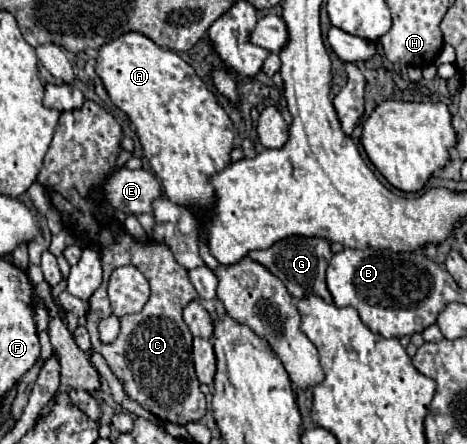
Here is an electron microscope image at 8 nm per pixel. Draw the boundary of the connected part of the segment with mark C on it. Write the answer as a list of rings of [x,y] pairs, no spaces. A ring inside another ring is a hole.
[[[84,100],[82,108],[60,114],[50,150],[44,156],[44,166],[36,182],[46,188],[52,206],[60,212],[70,232],[84,244],[92,244],[100,250],[104,282],[88,300],[90,312],[86,322],[92,350],[106,358],[110,370],[134,402],[150,410],[160,420],[186,426],[188,422],[202,420],[206,412],[206,398],[200,392],[200,382],[194,374],[192,334],[182,318],[182,310],[196,298],[196,290],[188,278],[188,270],[176,262],[166,244],[134,240],[114,216],[106,214],[102,202],[94,194],[94,190],[104,186],[116,172],[116,158],[122,152],[120,140],[122,128],[116,118],[96,102]],[[124,264],[132,264],[144,274],[150,284],[150,298],[142,312],[122,318],[122,330],[116,342],[102,344],[96,326],[102,318],[112,314],[106,292],[108,278]]]

